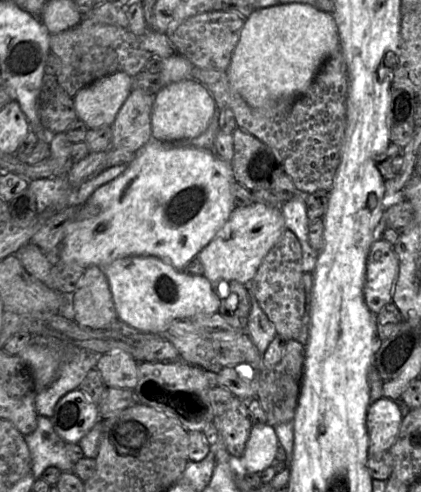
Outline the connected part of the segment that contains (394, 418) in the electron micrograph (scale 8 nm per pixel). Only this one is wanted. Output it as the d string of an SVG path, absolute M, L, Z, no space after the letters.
M382 396L371 402L366 416L369 457L390 450L403 417L404 412L396 400Z

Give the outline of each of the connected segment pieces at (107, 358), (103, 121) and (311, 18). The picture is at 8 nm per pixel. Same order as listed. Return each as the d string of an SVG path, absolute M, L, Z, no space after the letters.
M111 349L104 353L96 368L107 387L127 388L134 391L138 384L137 361L122 349Z
M124 72L92 82L73 97L78 118L88 128L111 126L131 90L131 76Z
M306 3L278 4L261 8L245 18L226 74L232 88L248 105L262 108L294 99L304 93L324 62L339 47L339 33L332 14Z

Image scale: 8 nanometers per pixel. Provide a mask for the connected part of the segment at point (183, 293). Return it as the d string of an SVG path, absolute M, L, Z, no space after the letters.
M154 256L119 258L103 268L112 294L117 318L143 333L160 334L179 319L218 312L219 302L205 276L176 270Z

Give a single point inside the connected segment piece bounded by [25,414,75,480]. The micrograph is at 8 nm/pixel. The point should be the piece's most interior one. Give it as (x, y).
(47, 448)

